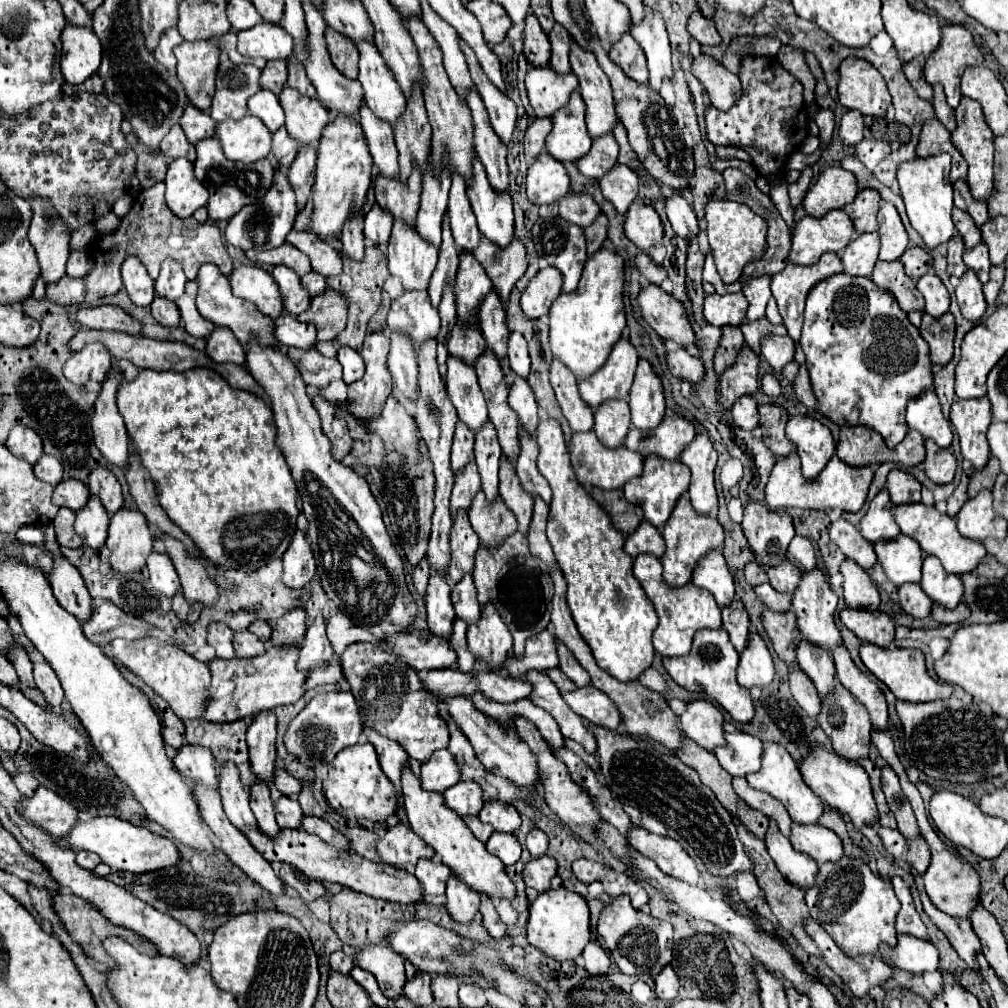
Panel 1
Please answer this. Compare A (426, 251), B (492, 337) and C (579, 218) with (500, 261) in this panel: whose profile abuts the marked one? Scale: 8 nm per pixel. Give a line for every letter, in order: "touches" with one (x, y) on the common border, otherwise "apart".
A: apart
B: touches (498, 296)
C: apart

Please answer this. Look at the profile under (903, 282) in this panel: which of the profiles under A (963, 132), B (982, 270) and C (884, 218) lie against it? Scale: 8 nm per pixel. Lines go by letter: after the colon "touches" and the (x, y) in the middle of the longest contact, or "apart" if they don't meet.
A: apart
B: apart
C: touches (887, 260)

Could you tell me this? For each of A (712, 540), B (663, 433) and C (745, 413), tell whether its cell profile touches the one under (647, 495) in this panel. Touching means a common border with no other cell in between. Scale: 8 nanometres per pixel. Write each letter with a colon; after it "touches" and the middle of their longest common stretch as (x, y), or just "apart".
A: touches (673, 510)
B: touches (661, 458)
C: apart

